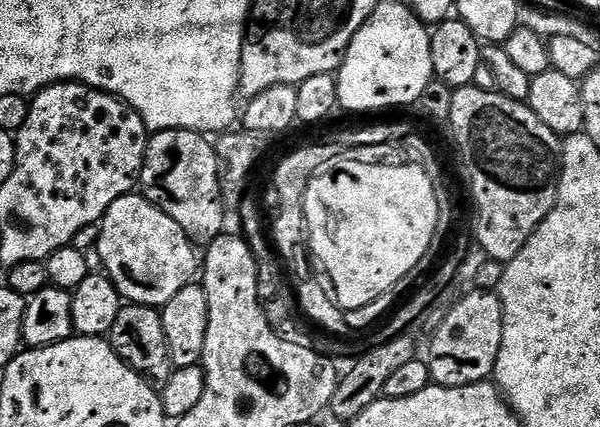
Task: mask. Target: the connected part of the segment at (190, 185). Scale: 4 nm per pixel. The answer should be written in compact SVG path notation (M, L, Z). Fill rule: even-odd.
M187 129L152 132L139 180L140 194L167 213L167 217L171 217L171 221L175 221L175 225L197 245L207 245L222 234L224 227L221 226L227 218L221 203L217 149L205 139L208 138L202 132Z

